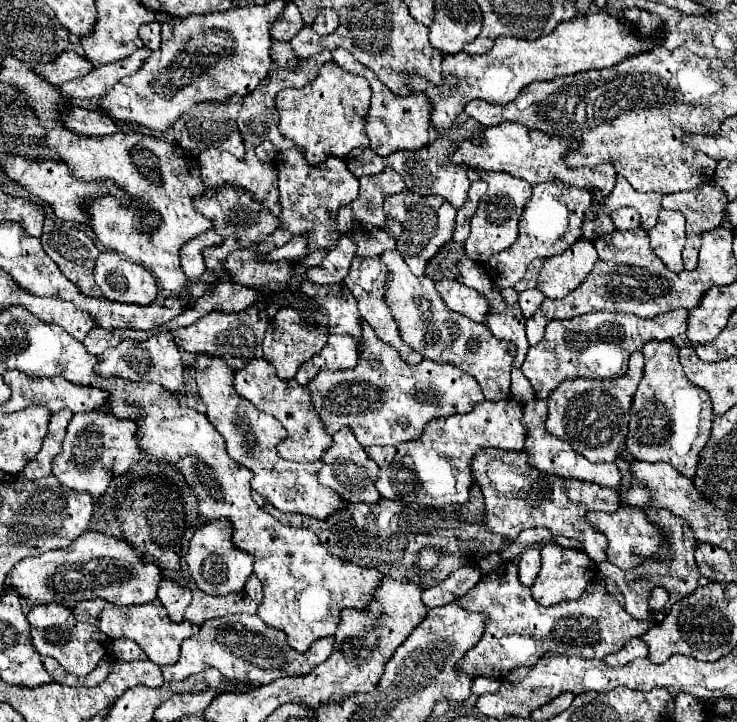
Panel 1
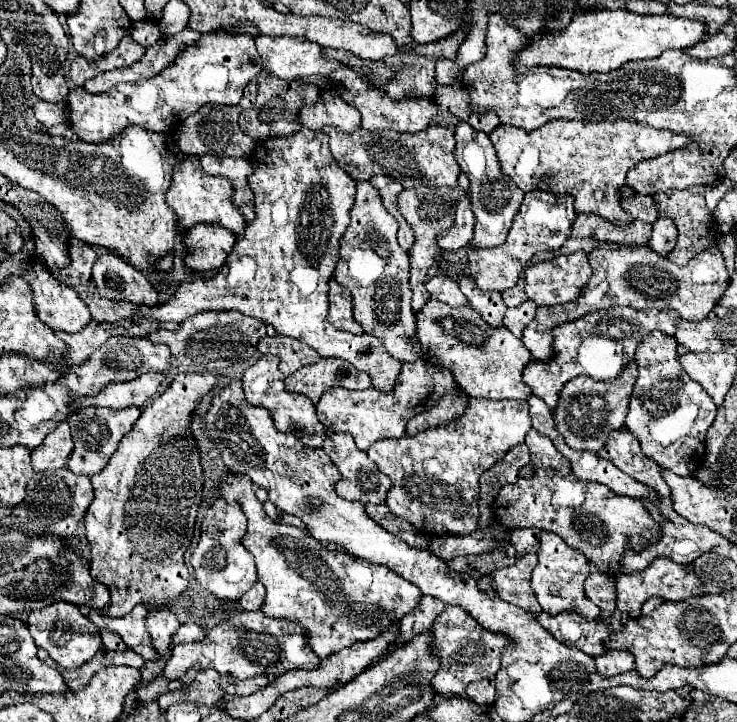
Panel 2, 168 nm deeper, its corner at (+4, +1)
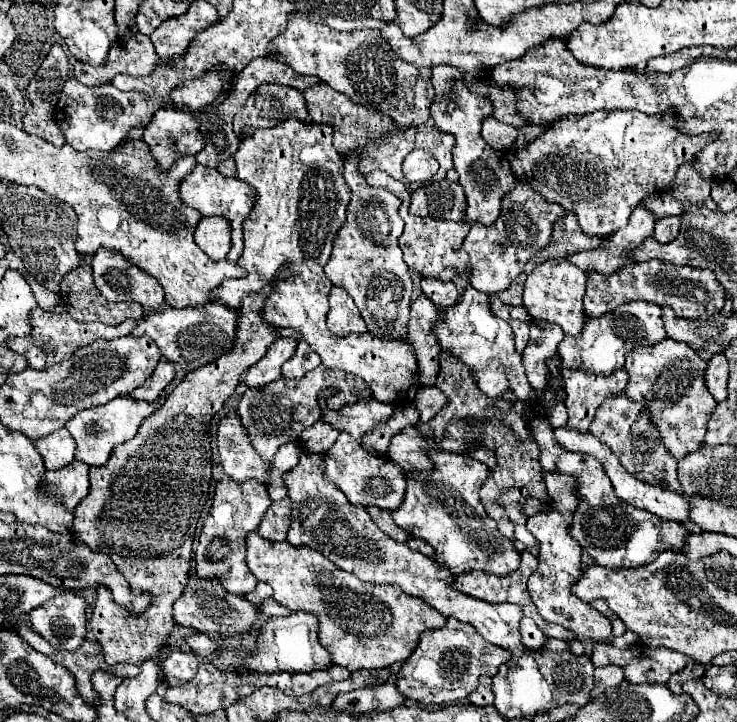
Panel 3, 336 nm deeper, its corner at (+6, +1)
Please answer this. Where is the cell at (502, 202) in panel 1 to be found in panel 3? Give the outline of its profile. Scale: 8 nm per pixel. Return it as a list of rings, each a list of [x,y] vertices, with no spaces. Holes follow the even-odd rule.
[[[439,66],[433,68],[435,100],[431,104],[431,118],[443,130],[455,136],[453,162],[459,174],[459,184],[467,196],[467,220],[479,222],[483,226],[493,226],[501,214],[501,200],[507,192],[515,188],[515,176],[511,176],[511,166],[503,160],[503,152],[491,150],[481,136],[481,120],[485,114],[493,114],[491,100],[471,94],[463,84],[463,74],[457,68]]]

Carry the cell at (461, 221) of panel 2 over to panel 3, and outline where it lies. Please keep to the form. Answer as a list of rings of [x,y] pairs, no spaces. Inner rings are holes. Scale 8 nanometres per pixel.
[[[371,172],[365,176],[369,186],[383,186],[389,192],[393,192],[399,200],[399,216],[405,220],[405,232],[399,238],[399,246],[403,250],[403,260],[407,262],[407,266],[423,276],[433,276],[439,280],[451,280],[455,274],[459,274],[461,270],[467,268],[467,252],[463,250],[463,238],[469,234],[471,224],[467,220],[463,222],[447,222],[447,220],[417,218],[411,216],[407,212],[407,204],[409,204],[409,190],[403,182],[395,182],[389,174],[385,172]]]

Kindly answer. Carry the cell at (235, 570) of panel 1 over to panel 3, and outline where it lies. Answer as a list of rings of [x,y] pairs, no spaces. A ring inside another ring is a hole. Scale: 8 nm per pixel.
[[[223,476],[215,488],[213,506],[205,518],[199,546],[195,550],[197,576],[207,580],[215,578],[231,594],[249,594],[257,586],[257,580],[245,562],[245,536],[251,530],[259,528],[259,522],[269,506],[271,500],[267,494],[267,486],[259,484],[259,480],[237,482],[229,476]]]

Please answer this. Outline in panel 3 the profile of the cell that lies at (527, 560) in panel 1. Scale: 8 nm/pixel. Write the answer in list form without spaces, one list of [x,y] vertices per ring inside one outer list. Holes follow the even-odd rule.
[[[524,551],[521,553],[521,562],[519,568],[507,576],[495,576],[495,574],[489,574],[489,572],[483,572],[483,570],[473,570],[473,572],[463,572],[457,576],[455,580],[455,588],[463,594],[469,594],[469,596],[475,596],[475,598],[481,598],[481,600],[487,600],[491,604],[497,604],[497,602],[513,602],[513,604],[521,604],[521,610],[525,616],[533,618],[535,624],[543,630],[545,636],[553,636],[553,638],[563,638],[563,640],[571,640],[571,632],[565,630],[565,628],[559,628],[557,624],[547,624],[535,610],[533,606],[533,600],[529,596],[529,590],[527,590],[527,578],[531,576],[531,572],[535,570],[535,566],[538,566],[538,560],[535,556],[531,556],[529,552]]]

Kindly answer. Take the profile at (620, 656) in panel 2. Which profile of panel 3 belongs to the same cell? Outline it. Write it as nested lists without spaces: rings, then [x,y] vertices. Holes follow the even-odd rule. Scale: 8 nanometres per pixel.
[[[603,666],[595,668],[595,686],[591,690],[591,698],[599,696],[607,688],[615,688],[623,680],[623,668],[619,666]]]

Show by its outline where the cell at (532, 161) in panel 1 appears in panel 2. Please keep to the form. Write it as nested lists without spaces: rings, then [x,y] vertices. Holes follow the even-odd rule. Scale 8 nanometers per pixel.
[[[551,120],[531,132],[515,126],[499,126],[491,132],[491,142],[503,172],[523,192],[543,190],[555,196],[569,194],[575,198],[575,212],[595,214],[617,226],[633,222],[633,216],[621,208],[621,188],[627,184],[627,172],[637,162],[685,148],[691,140],[691,136],[655,130],[635,120]]]

